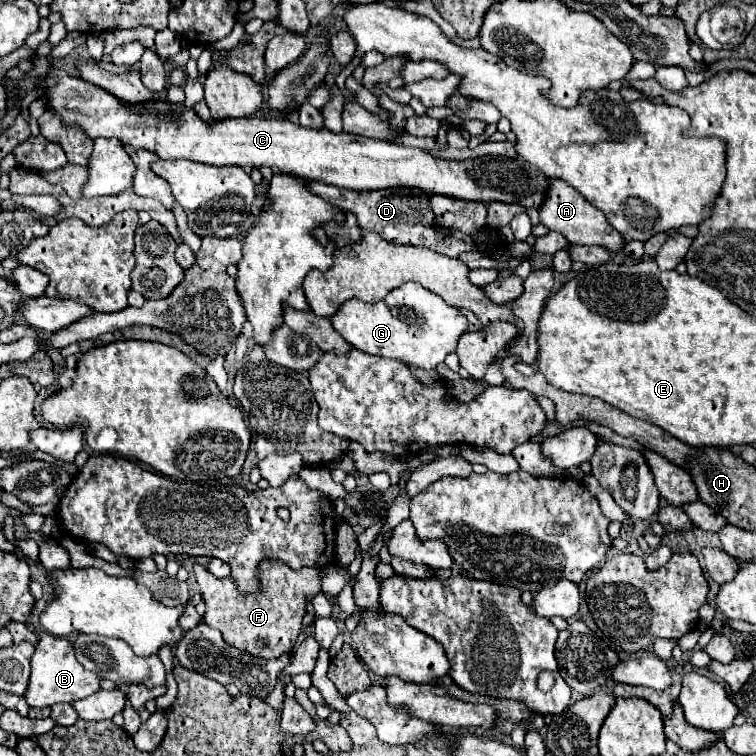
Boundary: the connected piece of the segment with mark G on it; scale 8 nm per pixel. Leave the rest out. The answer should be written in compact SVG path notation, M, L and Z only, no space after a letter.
M405 282L399 288L393 288L383 300L373 302L373 304L363 302L363 300L347 300L339 306L337 314L331 318L331 324L353 348L365 354L397 358L407 364L417 364L423 370L433 370L437 364L441 364L445 356L455 350L457 336L461 336L461 332L467 330L465 316L457 308L445 304L433 292L425 290L419 282Z

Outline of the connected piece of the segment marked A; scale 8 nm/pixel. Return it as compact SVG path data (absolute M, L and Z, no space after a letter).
M549 178L549 188L547 196L539 208L541 224L545 224L549 230L555 230L563 234L571 244L581 244L581 246L603 246L607 250L619 250L623 248L623 236L605 220L603 212L593 208L573 186L569 186L563 180Z

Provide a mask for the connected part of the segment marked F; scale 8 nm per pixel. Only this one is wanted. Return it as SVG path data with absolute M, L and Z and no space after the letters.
M263 560L257 566L259 588L255 592L241 592L235 580L215 578L203 566L195 568L195 578L201 588L207 612L203 620L217 628L223 638L239 650L247 650L259 658L277 658L277 650L287 648L287 642L299 638L305 616L305 602L321 590L321 572L315 568L291 570L281 560Z

